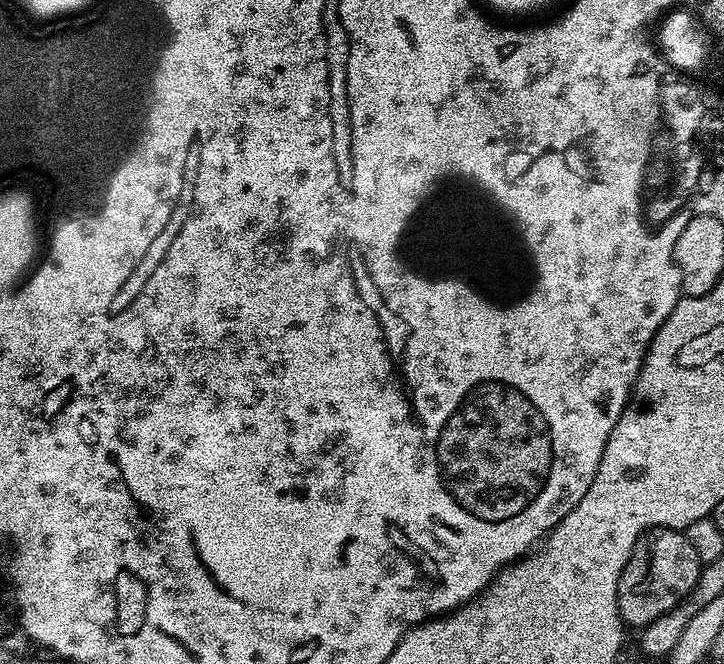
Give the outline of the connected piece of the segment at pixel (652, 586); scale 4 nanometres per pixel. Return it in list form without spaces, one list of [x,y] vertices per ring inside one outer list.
[[[674,528],[648,529],[634,546],[618,582],[621,620],[629,629],[645,629],[691,594],[700,577],[701,567],[694,546],[683,531]]]

